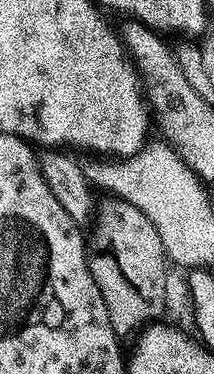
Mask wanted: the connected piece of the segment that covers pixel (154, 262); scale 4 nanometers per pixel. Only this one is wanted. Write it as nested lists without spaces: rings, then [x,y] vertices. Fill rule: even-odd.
[[[109,196],[105,203],[96,207],[91,219],[93,231],[87,234],[89,267],[95,284],[103,292],[111,324],[118,335],[125,336],[128,330],[138,331],[146,324],[160,319],[165,310],[165,254],[167,247],[161,240],[161,234],[155,224],[135,204],[116,196]]]

